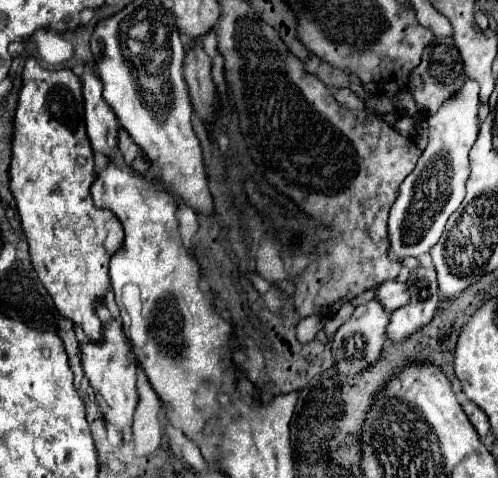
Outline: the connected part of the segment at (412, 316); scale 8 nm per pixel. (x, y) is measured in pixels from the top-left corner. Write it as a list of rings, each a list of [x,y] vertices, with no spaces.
[[[417,268],[409,274],[407,286],[411,290],[411,302],[391,314],[387,336],[391,342],[399,344],[427,326],[437,310],[439,292],[437,276],[431,268]]]

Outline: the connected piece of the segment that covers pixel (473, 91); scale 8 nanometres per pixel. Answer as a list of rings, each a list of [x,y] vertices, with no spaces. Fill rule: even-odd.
[[[467,80],[463,90],[451,102],[445,102],[429,118],[429,146],[421,154],[415,170],[401,184],[399,196],[389,214],[389,252],[399,260],[407,256],[421,256],[429,252],[441,238],[449,216],[459,208],[465,196],[465,180],[469,176],[469,150],[479,134],[479,84],[477,80]]]

